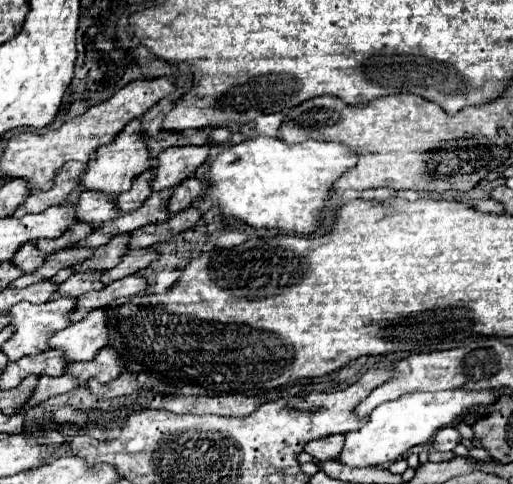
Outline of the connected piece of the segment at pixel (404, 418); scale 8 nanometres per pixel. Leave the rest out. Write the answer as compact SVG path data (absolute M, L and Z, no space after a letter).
M495 389L485 391L437 391L437 393L413 393L403 395L397 401L389 401L373 409L369 421L357 429L345 433L345 447L339 461L349 467L377 467L383 463L393 463L405 455L415 445L427 443L443 427L453 425L461 415L473 411L475 407L487 407L497 401Z

